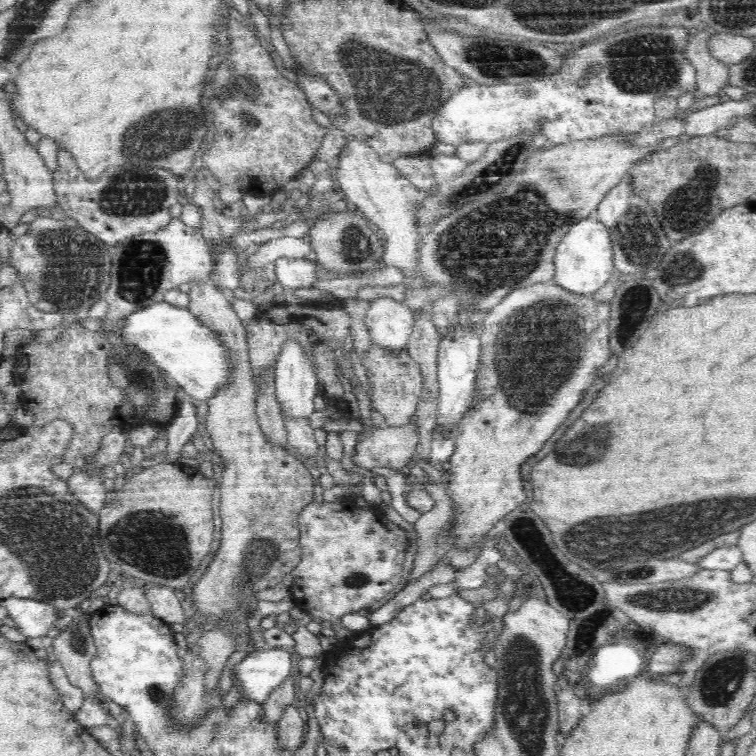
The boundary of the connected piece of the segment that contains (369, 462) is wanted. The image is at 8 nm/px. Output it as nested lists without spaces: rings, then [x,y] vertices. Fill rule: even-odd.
[[[414,415],[406,425],[373,428],[357,442],[352,456],[354,464],[368,470],[376,466],[398,470],[411,464],[418,444],[416,424],[417,416]]]

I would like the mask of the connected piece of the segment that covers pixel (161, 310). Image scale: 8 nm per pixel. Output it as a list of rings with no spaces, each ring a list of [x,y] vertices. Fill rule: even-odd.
[[[166,301],[155,302],[125,316],[122,326],[113,336],[124,340],[122,344],[132,344],[141,350],[148,356],[148,360],[164,370],[170,381],[180,386],[190,398],[207,402],[231,379],[227,350],[217,339],[215,332],[200,324],[188,307],[177,307]]]

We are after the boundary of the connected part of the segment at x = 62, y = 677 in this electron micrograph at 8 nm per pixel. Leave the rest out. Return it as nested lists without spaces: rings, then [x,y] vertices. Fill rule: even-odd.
[[[34,650],[34,653],[40,659],[47,660],[49,664],[50,679],[53,681],[54,687],[57,692],[62,697],[63,705],[71,712],[78,712],[78,709],[82,706],[84,695],[82,695],[82,690],[73,686],[65,674],[65,670],[62,665],[53,660],[51,654],[47,650]]]

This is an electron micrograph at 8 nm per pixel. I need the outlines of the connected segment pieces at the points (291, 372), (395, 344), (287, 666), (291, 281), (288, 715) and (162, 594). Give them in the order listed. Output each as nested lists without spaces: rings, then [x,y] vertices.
[[[288,337],[282,345],[282,350],[278,355],[275,364],[275,394],[277,402],[280,404],[280,410],[284,420],[304,420],[318,410],[318,379],[312,368],[312,361],[306,355],[304,347],[294,339]]]
[[[386,296],[371,300],[365,314],[365,325],[372,342],[390,353],[407,348],[414,321],[415,312],[404,302]]]
[[[264,648],[235,664],[228,675],[236,675],[241,698],[260,704],[291,676],[292,665],[293,653],[288,649]]]
[[[313,257],[309,258],[278,258],[275,262],[276,277],[278,277],[276,290],[292,293],[300,288],[308,288],[318,281],[318,264]]]
[[[294,705],[285,707],[281,719],[277,722],[277,742],[284,751],[295,751],[303,744],[305,723],[300,711]]]
[[[147,585],[144,595],[150,603],[153,616],[160,618],[167,624],[183,624],[186,622],[186,614],[180,605],[178,597],[174,596],[174,589],[160,585]]]

